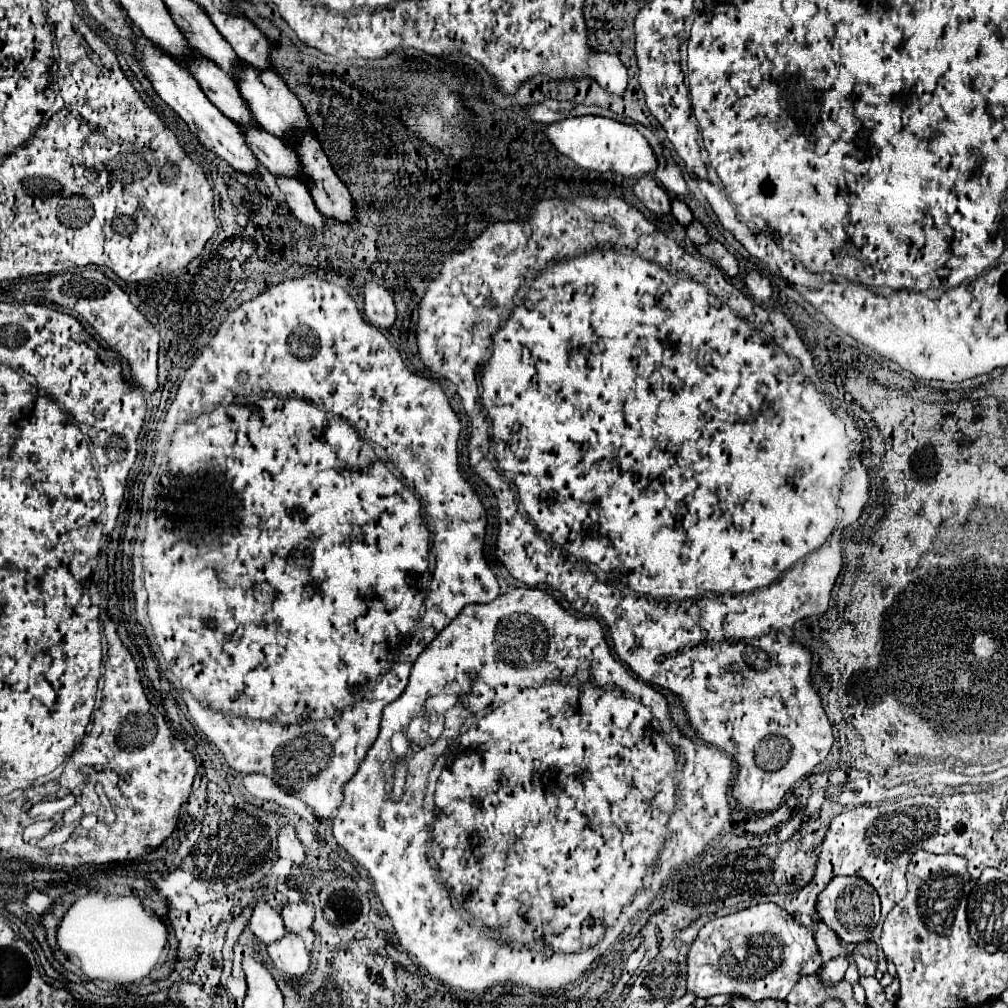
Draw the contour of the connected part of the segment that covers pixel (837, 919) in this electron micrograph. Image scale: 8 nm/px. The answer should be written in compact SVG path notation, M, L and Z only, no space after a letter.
M849 875L849 877L833 877L827 883L827 887L817 897L815 911L819 919L827 927L831 927L845 943L861 943L871 937L875 925L879 923L881 905L879 905L877 891L865 879Z

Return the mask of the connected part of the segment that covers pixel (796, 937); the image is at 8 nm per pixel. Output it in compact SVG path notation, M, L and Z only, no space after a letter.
M759 903L733 915L715 917L701 927L697 939L687 951L687 993L697 997L743 995L751 1001L785 999L801 975L819 973L821 967L823 959L815 945L813 933L795 921L783 907L775 903Z

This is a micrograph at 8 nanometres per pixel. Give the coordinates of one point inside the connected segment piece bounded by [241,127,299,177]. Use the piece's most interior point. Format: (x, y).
(272, 152)

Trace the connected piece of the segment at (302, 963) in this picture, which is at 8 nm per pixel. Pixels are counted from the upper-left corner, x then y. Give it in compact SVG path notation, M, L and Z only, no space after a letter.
M285 933L279 945L271 943L267 947L267 953L273 967L283 975L303 977L309 971L309 951L305 949L303 939L295 933Z

